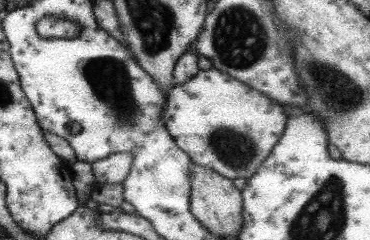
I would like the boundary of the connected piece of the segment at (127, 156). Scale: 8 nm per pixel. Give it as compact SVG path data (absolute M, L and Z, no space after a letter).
M115 153L93 162L93 187L96 184L111 185L111 183L119 183L127 178L131 166L131 153Z

